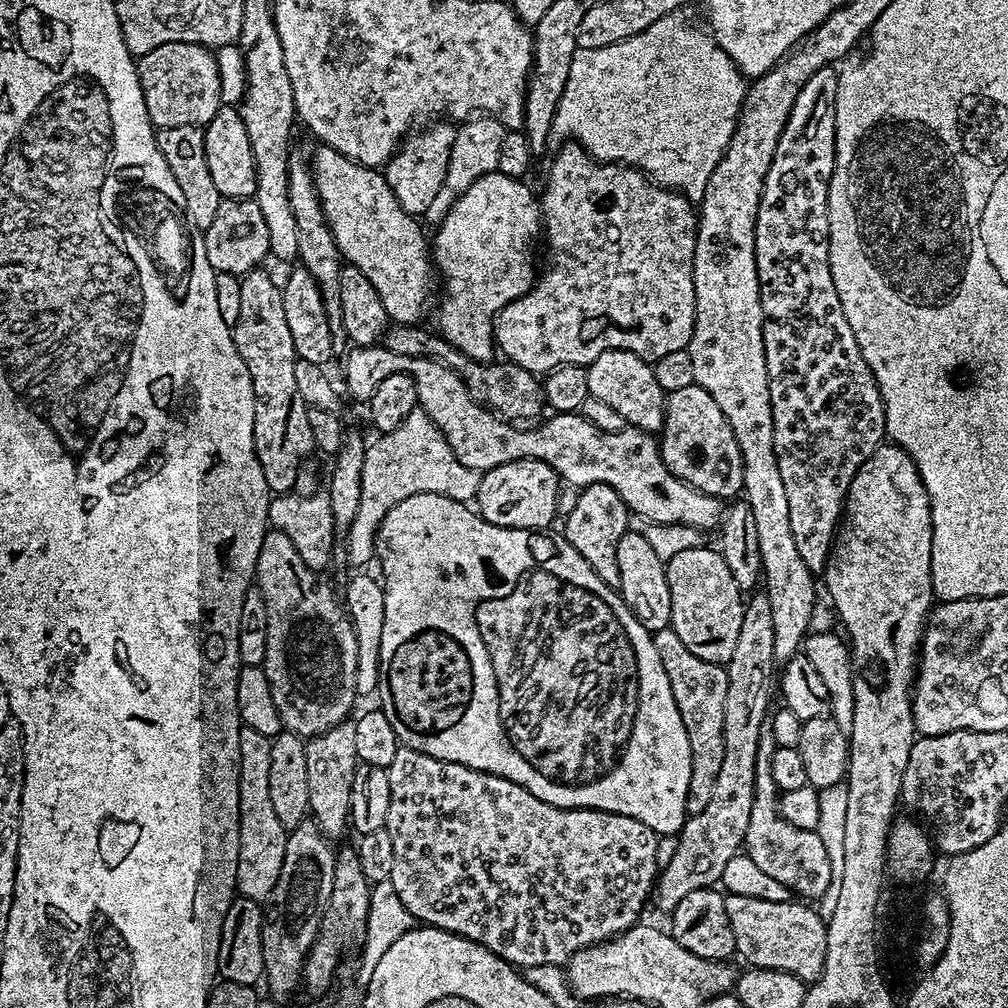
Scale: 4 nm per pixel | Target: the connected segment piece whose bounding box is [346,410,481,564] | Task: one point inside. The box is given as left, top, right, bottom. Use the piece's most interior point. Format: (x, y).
(414, 458)

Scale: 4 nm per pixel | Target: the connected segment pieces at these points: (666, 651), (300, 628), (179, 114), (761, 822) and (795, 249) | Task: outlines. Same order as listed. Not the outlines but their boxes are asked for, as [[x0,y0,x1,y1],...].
[[652,626,728,816],[255,530,358,738],[136,42,222,129],[744,775,834,902],[754,67,885,574]]

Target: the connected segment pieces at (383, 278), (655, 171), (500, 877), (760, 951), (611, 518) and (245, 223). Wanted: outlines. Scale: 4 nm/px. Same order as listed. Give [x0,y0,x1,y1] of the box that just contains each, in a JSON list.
[[310,146,434,325],[552,15,748,202],[386,746,658,970],[724,892,828,982],[562,484,630,589],[203,198,270,277]]

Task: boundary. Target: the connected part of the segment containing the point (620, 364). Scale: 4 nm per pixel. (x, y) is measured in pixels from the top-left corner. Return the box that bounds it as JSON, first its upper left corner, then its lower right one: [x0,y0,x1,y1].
[587,348,666,434]

